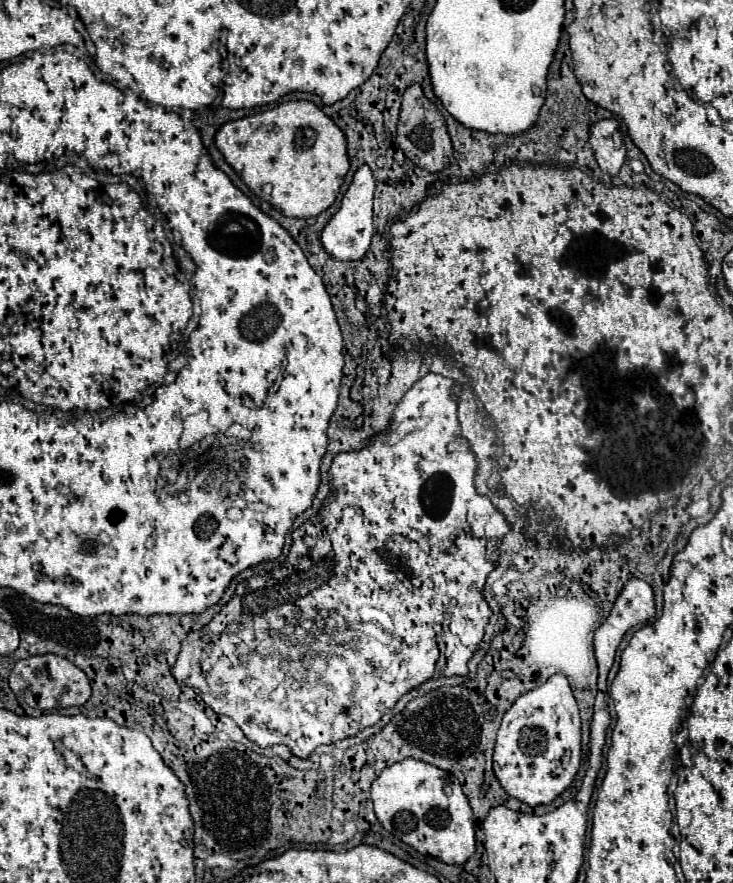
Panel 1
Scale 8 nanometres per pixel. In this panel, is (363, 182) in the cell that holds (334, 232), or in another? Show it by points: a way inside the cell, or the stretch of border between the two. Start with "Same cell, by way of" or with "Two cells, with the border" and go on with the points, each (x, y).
Same cell, by way of (354, 206)

